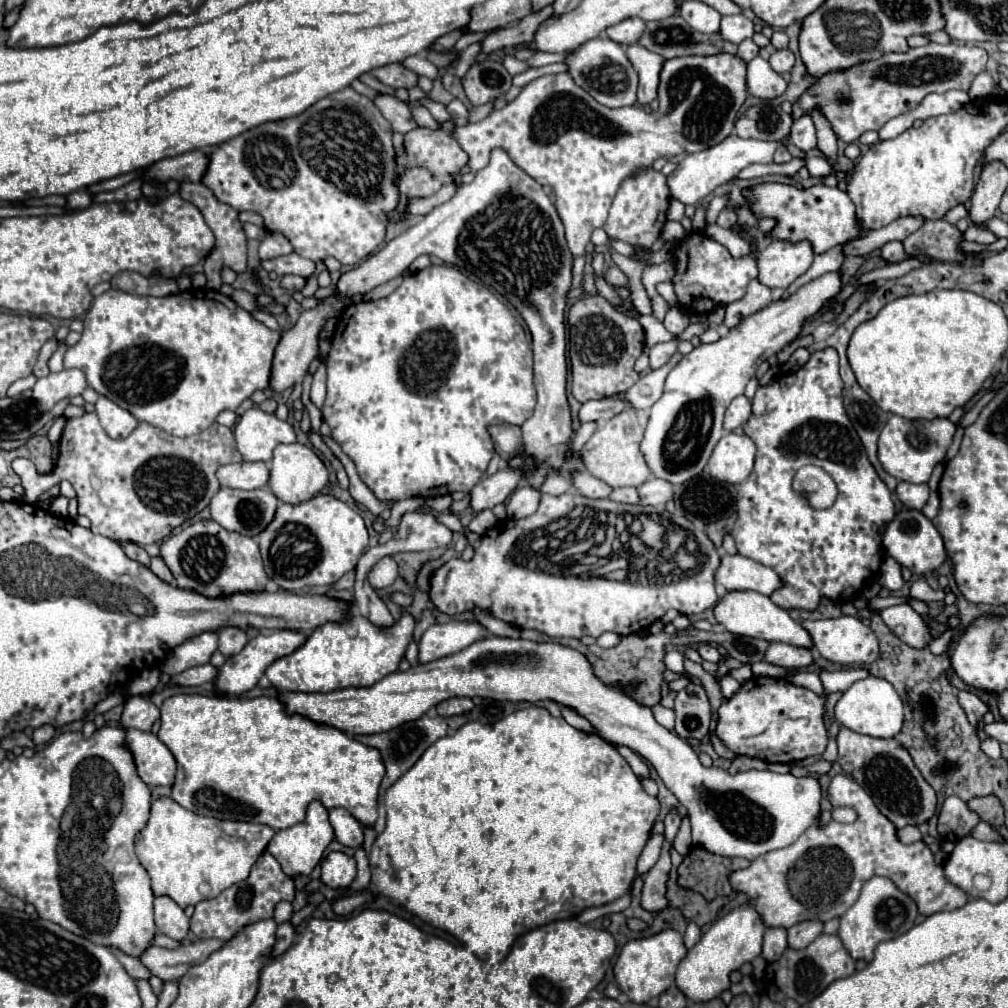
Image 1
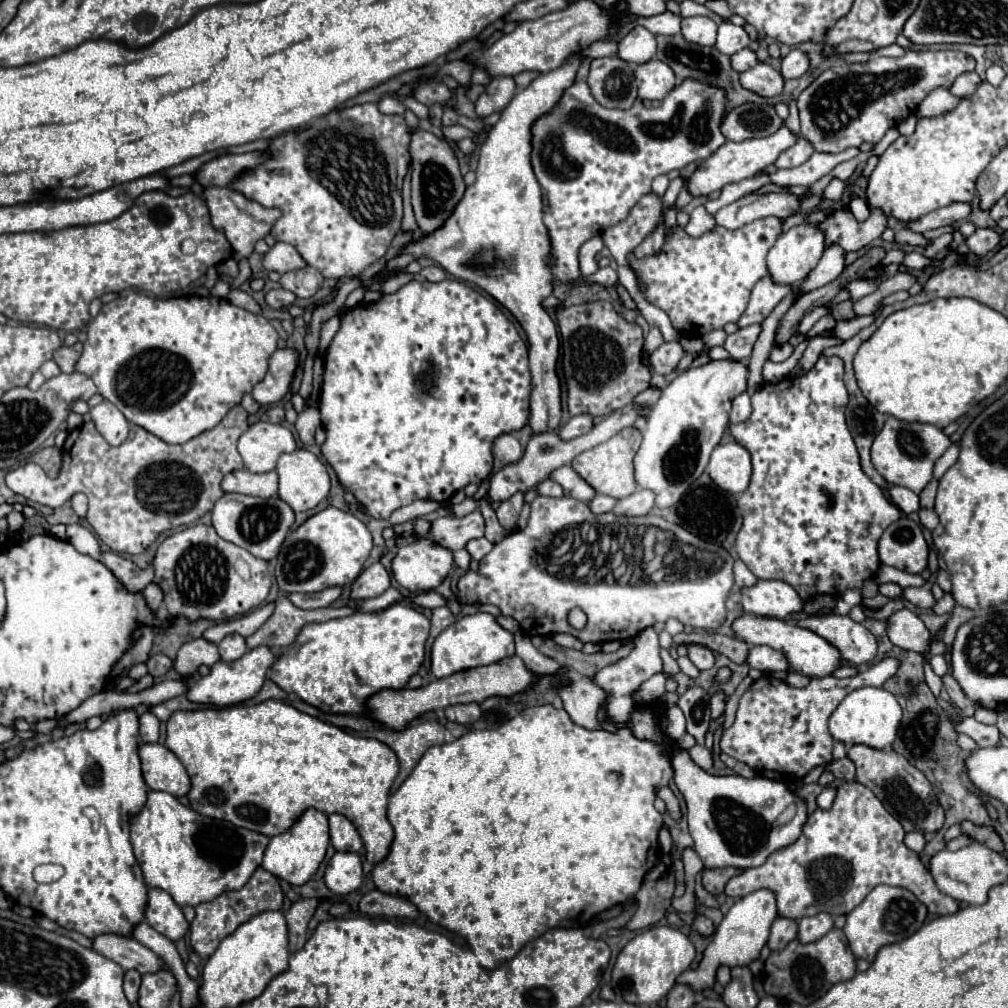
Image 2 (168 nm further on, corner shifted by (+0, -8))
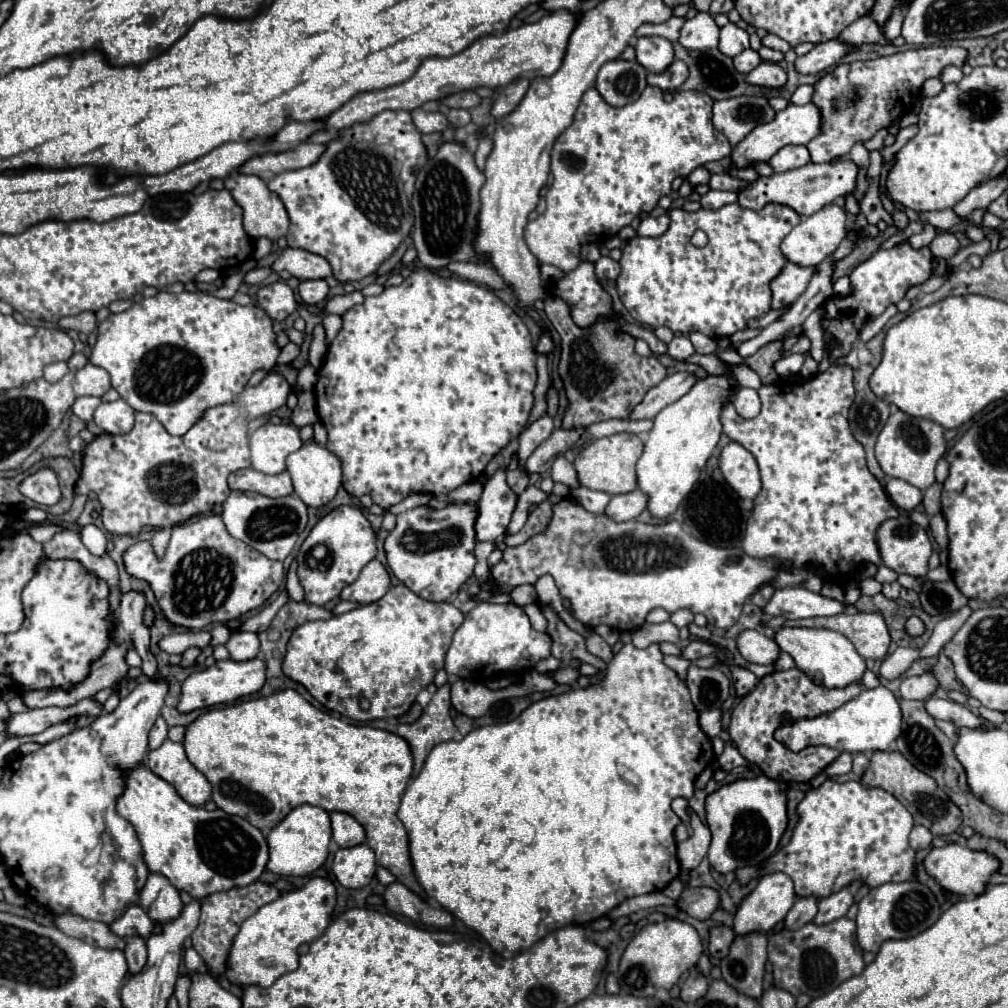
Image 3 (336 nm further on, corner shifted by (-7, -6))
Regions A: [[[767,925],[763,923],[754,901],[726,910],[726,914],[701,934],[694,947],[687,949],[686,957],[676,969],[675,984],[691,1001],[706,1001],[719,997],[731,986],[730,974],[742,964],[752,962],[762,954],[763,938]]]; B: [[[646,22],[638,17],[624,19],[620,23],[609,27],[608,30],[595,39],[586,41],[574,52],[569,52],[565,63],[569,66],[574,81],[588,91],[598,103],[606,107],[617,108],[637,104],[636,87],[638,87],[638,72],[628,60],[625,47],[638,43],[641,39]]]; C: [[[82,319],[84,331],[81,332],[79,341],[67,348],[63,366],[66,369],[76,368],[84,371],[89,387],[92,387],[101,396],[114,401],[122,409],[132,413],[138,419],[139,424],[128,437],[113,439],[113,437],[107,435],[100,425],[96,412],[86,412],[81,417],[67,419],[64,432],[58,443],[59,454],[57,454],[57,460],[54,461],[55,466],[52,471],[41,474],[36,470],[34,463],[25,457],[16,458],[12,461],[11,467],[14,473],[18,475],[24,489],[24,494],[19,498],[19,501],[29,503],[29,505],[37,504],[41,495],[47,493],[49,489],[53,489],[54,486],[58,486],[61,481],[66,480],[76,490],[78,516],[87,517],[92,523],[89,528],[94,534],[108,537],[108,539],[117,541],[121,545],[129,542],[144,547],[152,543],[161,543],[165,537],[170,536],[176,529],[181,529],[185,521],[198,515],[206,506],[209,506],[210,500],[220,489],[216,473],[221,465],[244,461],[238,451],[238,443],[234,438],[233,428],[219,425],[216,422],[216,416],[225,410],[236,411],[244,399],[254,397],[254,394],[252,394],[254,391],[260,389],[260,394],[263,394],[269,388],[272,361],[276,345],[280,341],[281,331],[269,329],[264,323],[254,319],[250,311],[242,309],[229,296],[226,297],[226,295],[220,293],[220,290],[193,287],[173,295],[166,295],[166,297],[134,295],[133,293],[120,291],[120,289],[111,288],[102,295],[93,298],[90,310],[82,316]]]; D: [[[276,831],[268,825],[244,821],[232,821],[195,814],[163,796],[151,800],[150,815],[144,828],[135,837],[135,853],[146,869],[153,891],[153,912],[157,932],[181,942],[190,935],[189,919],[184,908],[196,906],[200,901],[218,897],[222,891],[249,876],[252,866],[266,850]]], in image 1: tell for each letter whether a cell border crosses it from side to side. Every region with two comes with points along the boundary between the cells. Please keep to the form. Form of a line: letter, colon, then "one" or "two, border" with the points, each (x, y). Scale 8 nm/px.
A: one
B: two, border (604, 35), (614, 41), (624, 47)
C: two, border (139, 422), (148, 422), (166, 433), (181, 437), (197, 434), (215, 422)
D: two, border (154, 897), (165, 894), (183, 908)

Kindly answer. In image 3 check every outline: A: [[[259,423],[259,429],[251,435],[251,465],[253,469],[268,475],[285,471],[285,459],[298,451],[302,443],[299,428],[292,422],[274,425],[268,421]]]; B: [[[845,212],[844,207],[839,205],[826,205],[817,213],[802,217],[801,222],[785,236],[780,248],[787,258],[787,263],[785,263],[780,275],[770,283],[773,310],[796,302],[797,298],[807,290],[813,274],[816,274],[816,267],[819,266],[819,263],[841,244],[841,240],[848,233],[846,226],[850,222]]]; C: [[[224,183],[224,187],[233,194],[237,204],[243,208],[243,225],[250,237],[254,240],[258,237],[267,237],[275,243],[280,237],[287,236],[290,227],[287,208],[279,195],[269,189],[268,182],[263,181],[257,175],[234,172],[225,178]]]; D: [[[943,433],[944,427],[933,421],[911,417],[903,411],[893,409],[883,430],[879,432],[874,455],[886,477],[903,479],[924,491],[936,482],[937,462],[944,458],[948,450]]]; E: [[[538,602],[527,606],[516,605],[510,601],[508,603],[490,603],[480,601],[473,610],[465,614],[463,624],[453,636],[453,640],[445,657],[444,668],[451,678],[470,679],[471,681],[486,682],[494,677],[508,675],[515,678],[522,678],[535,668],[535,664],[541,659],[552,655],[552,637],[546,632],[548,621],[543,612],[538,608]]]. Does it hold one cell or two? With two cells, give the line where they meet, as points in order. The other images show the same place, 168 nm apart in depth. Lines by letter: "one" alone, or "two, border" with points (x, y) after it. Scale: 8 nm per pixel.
A: one
B: two, border (787, 260), (801, 265), (815, 268)
C: one
D: one
E: two, border (522, 606), (521, 608), (528, 617), (530, 624), (535, 629), (545, 632)

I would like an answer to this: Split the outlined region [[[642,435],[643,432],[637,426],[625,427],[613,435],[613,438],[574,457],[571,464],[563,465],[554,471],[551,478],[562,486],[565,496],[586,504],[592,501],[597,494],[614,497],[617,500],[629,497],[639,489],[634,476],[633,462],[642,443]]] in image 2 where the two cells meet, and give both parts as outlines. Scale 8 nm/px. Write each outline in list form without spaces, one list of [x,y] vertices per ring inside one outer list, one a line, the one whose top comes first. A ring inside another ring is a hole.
[[[637,426],[625,427],[618,431],[613,438],[607,439],[592,449],[582,452],[571,461],[571,467],[588,483],[599,495],[614,497],[614,499],[623,499],[629,497],[636,491],[638,484],[634,476],[634,457],[642,443],[642,435]]]
[[[571,464],[563,465],[563,467],[554,471],[551,478],[562,486],[564,495],[572,499],[577,499],[587,504],[597,495],[596,490],[593,489],[591,485],[588,485],[588,483],[572,469]]]

